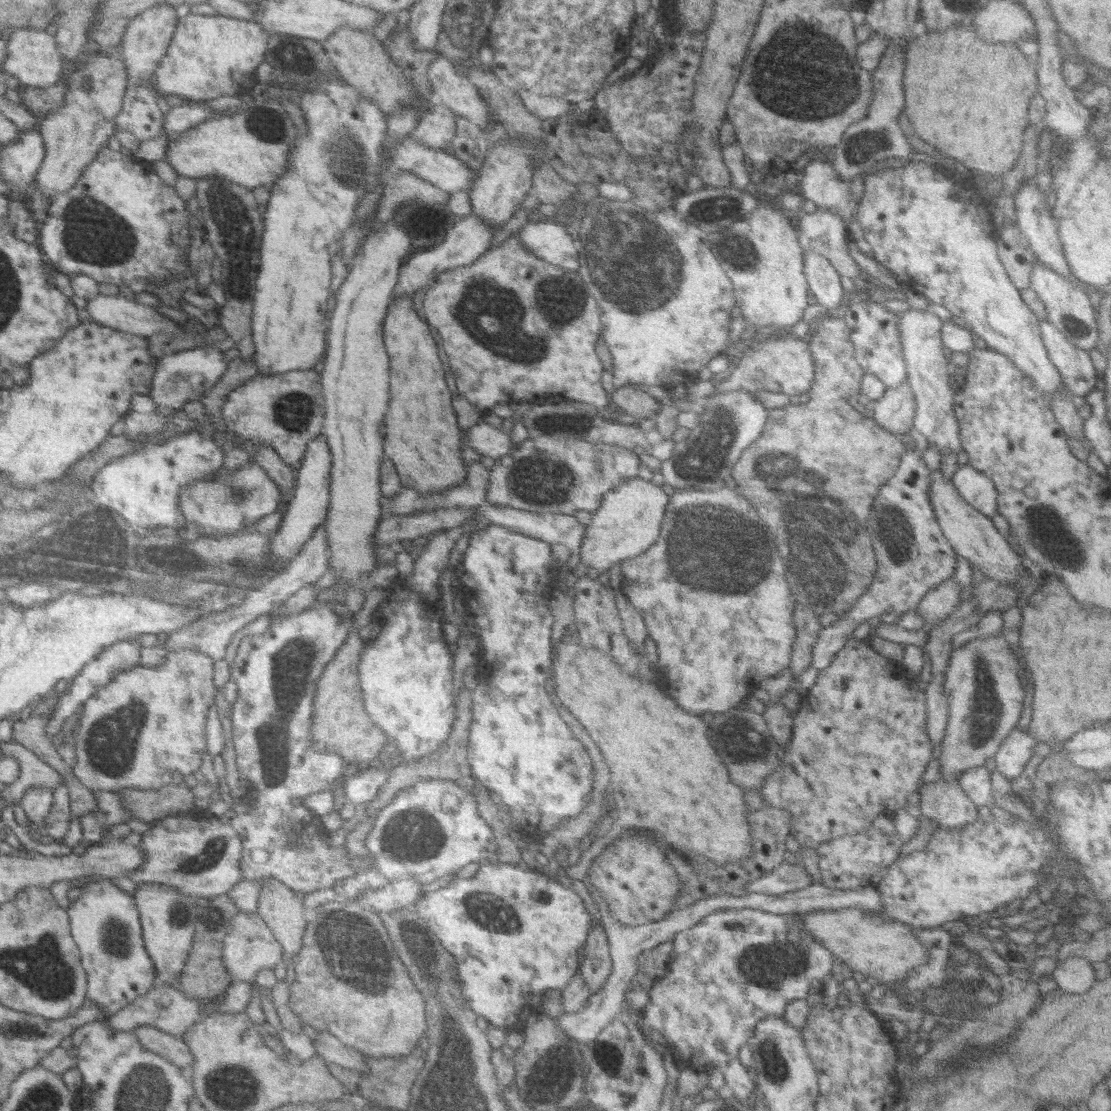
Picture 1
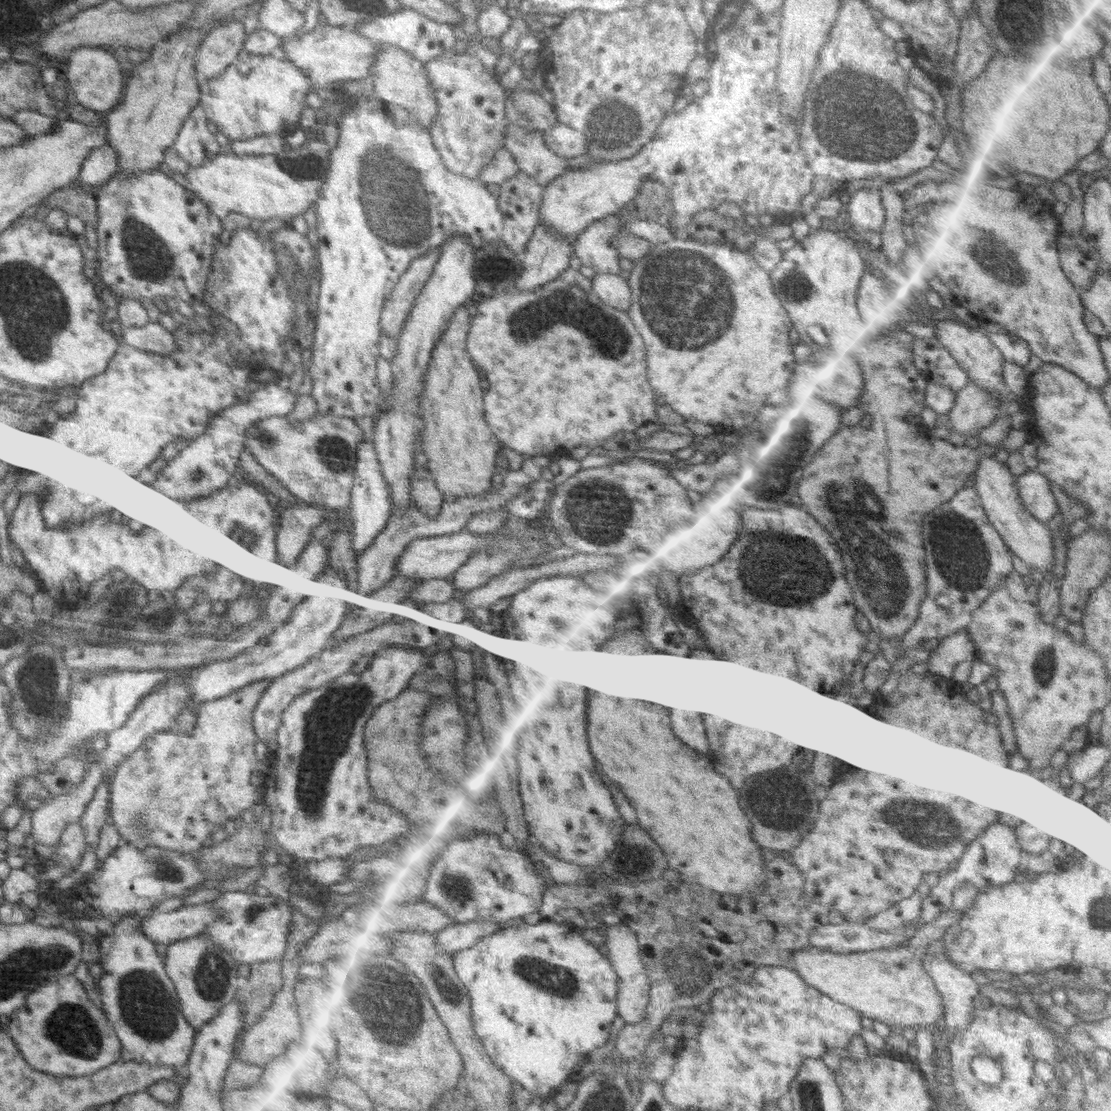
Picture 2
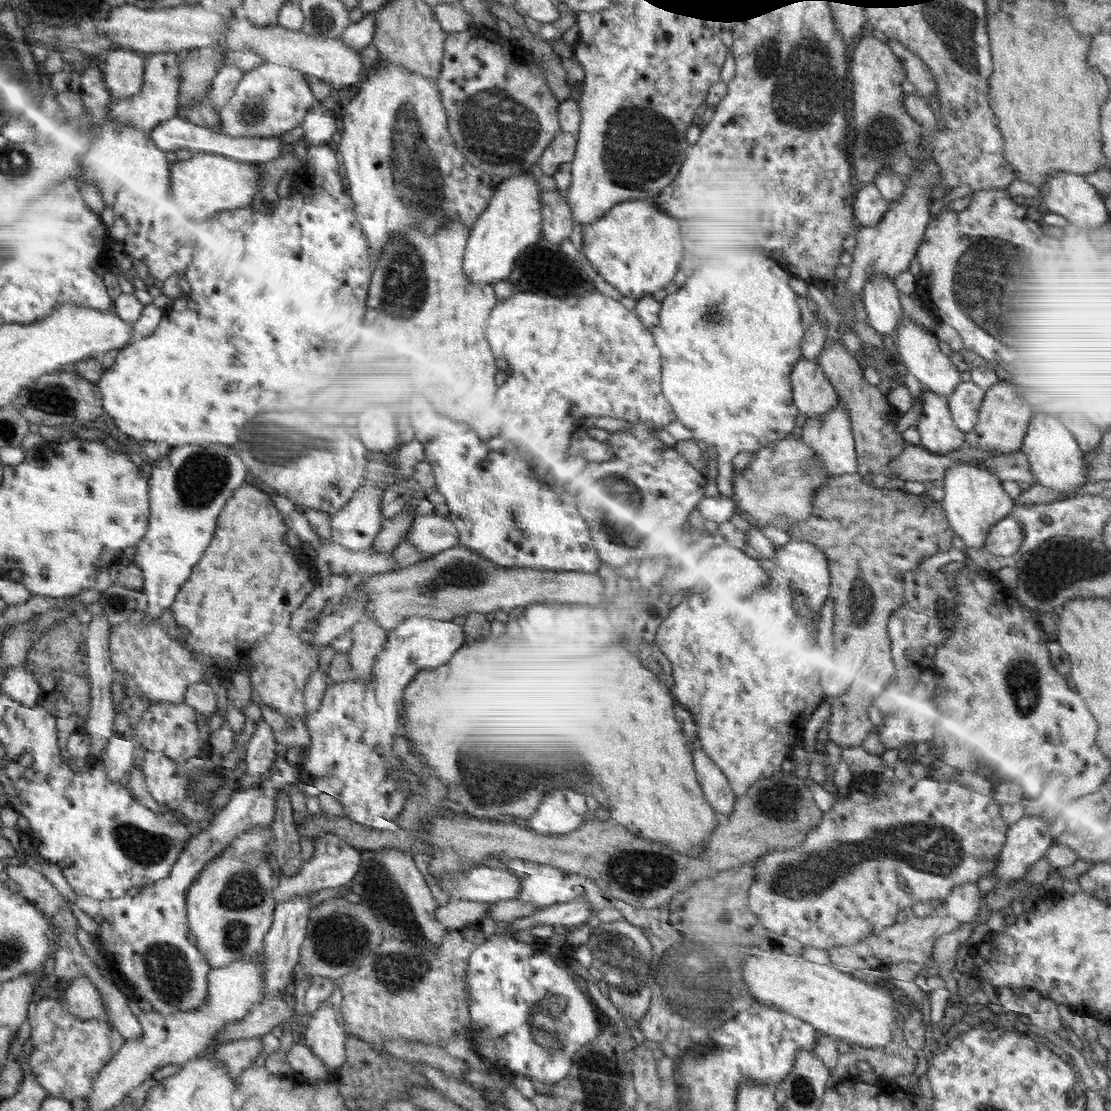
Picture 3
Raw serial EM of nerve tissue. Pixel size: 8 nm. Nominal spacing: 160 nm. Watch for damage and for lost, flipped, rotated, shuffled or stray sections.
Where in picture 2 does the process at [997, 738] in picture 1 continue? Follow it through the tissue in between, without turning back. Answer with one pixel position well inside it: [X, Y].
[1052, 686]

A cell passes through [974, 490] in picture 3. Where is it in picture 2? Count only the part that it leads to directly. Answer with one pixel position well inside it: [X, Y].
[1029, 538]

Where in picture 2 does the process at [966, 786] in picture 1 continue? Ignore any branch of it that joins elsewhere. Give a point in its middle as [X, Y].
[1034, 836]

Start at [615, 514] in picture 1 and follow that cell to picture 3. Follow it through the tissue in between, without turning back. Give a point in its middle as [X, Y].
[720, 570]

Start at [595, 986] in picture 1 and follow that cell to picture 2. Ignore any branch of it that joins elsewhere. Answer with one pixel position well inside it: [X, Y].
[634, 985]

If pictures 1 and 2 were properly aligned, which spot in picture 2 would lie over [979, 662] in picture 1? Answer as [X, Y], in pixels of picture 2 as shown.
[1041, 684]

